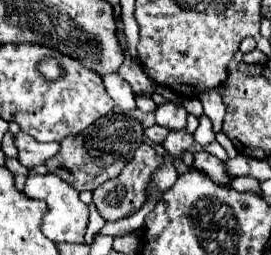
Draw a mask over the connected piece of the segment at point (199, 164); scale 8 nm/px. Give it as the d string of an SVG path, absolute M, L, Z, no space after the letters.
M195 152L193 154L193 166L197 168L197 170L201 170L201 172L205 172L213 182L217 182L217 184L227 184L227 182L231 182L231 178L227 176L227 172L225 172L225 166L223 166L223 162L219 160L219 158L215 158L213 154L207 154L207 152Z

